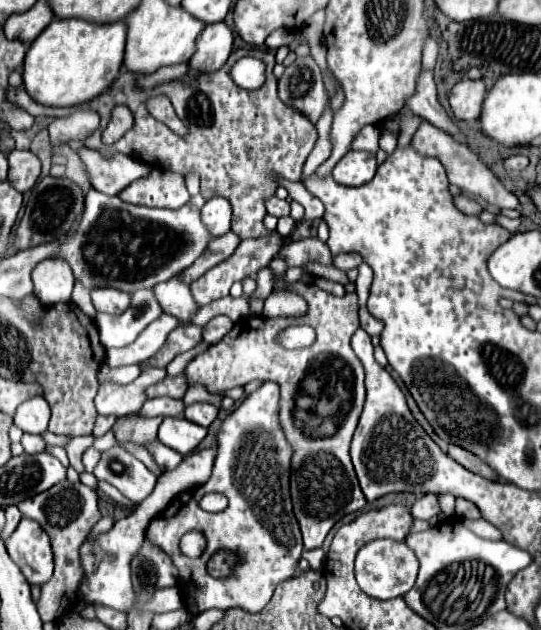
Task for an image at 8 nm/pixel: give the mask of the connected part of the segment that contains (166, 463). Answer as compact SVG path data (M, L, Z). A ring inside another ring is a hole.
M154 440L154 442L150 442L148 446L146 446L148 450L150 450L150 454L154 456L154 460L158 462L158 466L160 466L160 470L170 470L170 468L176 468L180 462L182 462L182 454L178 454L176 450L172 450L172 448L168 448L168 446L164 446L162 442L158 442L158 440Z

